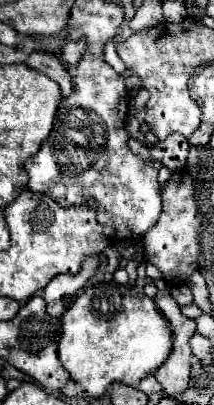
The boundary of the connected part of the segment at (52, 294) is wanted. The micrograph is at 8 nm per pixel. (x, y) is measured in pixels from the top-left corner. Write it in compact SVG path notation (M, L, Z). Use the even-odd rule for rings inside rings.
M90 257L86 259L78 275L56 275L42 291L42 299L46 303L46 315L54 319L60 317L66 311L66 301L78 297L82 285L86 285L86 281L96 273L98 265L100 257Z

